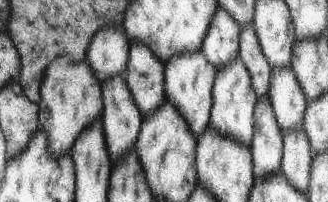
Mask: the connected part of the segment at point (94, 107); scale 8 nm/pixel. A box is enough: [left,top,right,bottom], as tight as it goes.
[37,57,104,154]

